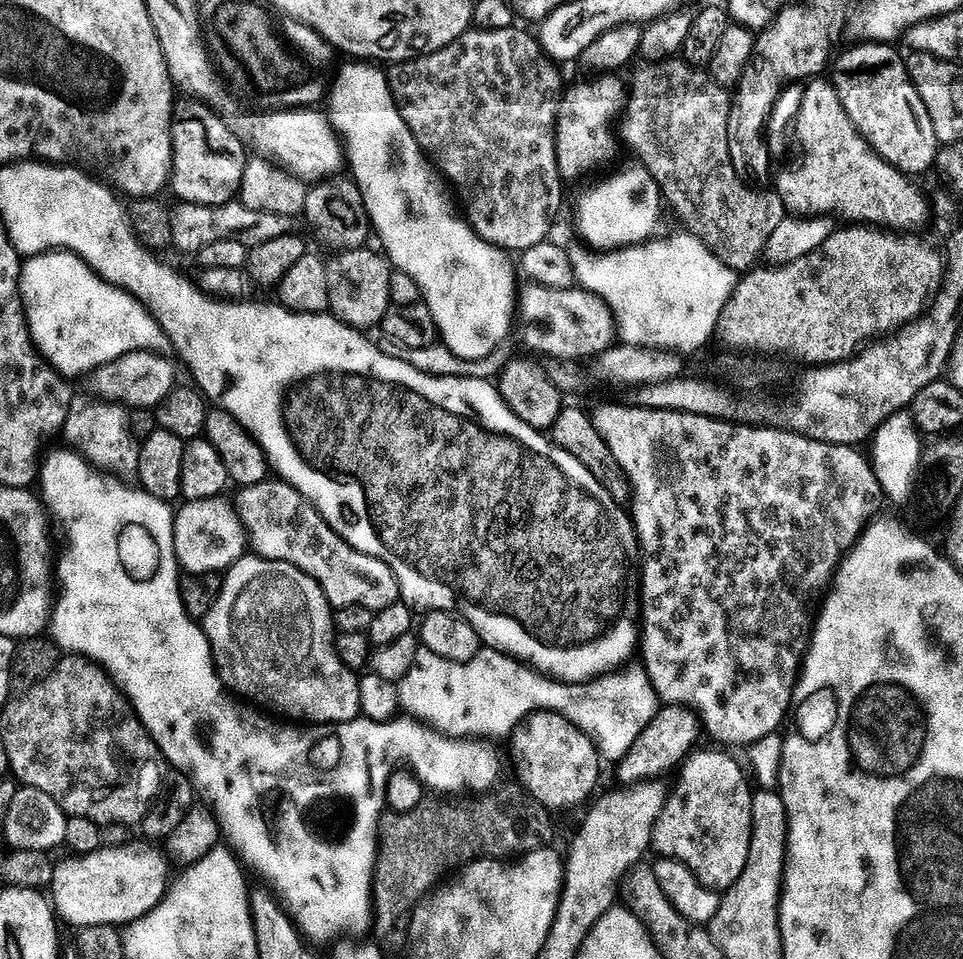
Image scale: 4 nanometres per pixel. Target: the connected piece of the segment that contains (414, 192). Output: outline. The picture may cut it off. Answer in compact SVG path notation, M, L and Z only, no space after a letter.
M372 62L348 63L352 64L346 65L337 76L335 73L331 81L326 96L326 115L343 143L347 167L352 167L351 179L363 192L363 211L367 212L368 219L372 221L375 235L380 235L385 248L383 251L393 269L407 273L413 285L422 293L423 303L431 312L435 327L440 327L443 347L467 362L484 360L507 338L512 328L512 316L514 320L517 311L518 272L513 257L503 248L487 244L463 215L457 212L456 216L451 198L444 193L441 173L404 121L389 77L386 72L384 76L380 69L383 67Z

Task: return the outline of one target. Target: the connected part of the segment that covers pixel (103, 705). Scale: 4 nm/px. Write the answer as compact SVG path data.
M74 656L72 663L64 664L64 668L60 668L44 688L36 688L36 692L31 694L23 693L28 704L24 704L20 712L16 712L16 708L6 708L3 713L2 742L15 779L25 788L37 788L42 790L42 794L50 794L50 798L54 798L70 818L90 818L90 822L101 826L139 825L157 803L160 787L164 782L166 784L166 761L156 739L136 715L132 701L99 664L82 656Z

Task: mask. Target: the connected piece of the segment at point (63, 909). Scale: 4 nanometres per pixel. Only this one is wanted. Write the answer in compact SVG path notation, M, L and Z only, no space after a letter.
M143 843L124 844L121 848L104 846L99 852L66 861L50 880L50 899L59 919L79 930L103 924L127 926L133 920L141 920L147 912L153 912L170 884L168 864L155 843Z

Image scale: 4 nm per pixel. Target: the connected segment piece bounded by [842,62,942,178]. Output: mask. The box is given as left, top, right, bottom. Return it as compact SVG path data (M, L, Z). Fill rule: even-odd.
M892 62L880 72L880 81L873 86L866 77L856 80L856 88L844 88L844 105L848 107L850 122L866 138L866 142L887 164L892 164L909 178L917 178L924 172L920 159L924 152L935 154L942 145L939 140L930 139L930 110L918 94L904 62Z

